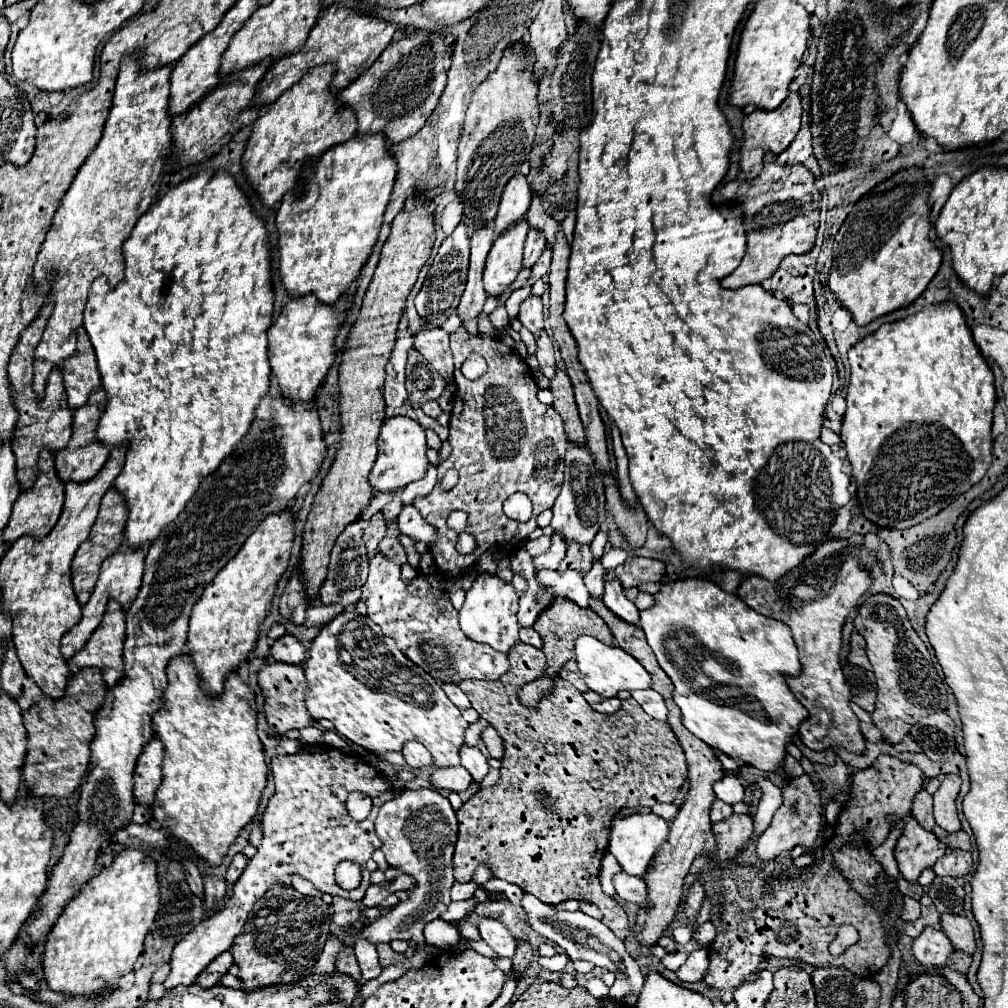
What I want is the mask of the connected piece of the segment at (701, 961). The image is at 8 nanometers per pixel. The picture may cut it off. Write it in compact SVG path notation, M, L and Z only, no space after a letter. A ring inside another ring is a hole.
M696 950L688 956L688 960L678 968L678 978L682 982L698 982L704 978L708 970L708 952L706 950Z

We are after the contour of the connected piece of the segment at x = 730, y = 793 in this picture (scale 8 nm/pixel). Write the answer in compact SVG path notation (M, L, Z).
M726 774L718 782L714 782L714 794L726 804L744 802L744 786L734 774Z

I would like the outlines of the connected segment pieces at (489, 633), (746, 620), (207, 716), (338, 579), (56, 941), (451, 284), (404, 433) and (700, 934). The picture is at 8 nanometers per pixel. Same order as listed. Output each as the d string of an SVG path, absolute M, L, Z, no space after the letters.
M482 572L474 580L472 588L466 592L464 606L460 608L460 628L464 634L476 642L490 644L498 652L508 652L518 638L518 622L516 622L516 612L518 612L518 594L510 582L504 582L496 574Z
M702 578L678 580L670 586L662 584L654 598L654 606L640 612L640 628L660 668L674 684L672 698L682 712L682 724L710 748L740 758L742 764L754 764L762 772L774 772L782 764L786 744L798 732L798 724L808 716L782 678L782 674L798 676L800 672L790 628L750 610L740 598Z
M186 654L170 660L164 704L152 716L154 732L164 744L164 762L162 784L150 808L162 830L188 844L210 866L220 866L238 832L258 812L268 768L256 734L254 692L232 672L224 694L210 698L200 690L190 664Z
M360 520L352 522L350 526L346 526L346 530L342 534L338 534L334 548L330 552L330 564L328 564L328 574L326 580L320 586L320 602L322 604L330 604L330 602L338 602L342 606L350 606L356 604L360 600L360 588L366 582L368 576L368 554L366 554L366 546L362 540L362 528L360 528Z
M124 850L114 858L108 868L102 868L98 876L90 878L78 896L74 896L68 906L58 916L52 926L42 954L44 980L50 984L50 990L72 994L72 996L104 996L118 988L118 978L128 974L142 954L142 942L150 932L156 912L160 906L158 898L158 880L156 864L140 850Z
M460 222L456 226L456 230L444 238L444 242L440 244L438 248L438 254L430 266L430 272L414 300L416 304L416 310L418 314L424 318L424 320L430 320L430 318L436 318L440 314L450 314L454 312L454 308L458 306L460 302L460 296L464 292L464 286L466 286L466 274L468 274L468 254L470 254L470 242L468 242L468 230L466 230L466 224Z
M394 416L384 420L378 436L378 458L368 476L372 488L376 488L378 492L392 492L404 488L406 484L420 480L426 472L426 466L428 458L426 458L424 428L416 420L406 416Z
M704 922L704 924L700 924L696 930L694 930L694 938L700 942L700 946L710 946L710 942L714 940L714 936L716 936L716 928L714 928L714 924L712 922Z

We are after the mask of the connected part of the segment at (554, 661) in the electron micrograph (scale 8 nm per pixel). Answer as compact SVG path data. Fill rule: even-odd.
M554 598L554 602L542 612L542 616L538 616L538 622L534 622L534 630L538 630L538 634L542 636L542 652L546 654L548 666L552 670L558 670L566 660L574 658L574 640L580 634L592 634L594 638L612 644L614 636L610 634L610 628L606 626L606 622L592 610L582 610L576 602L566 602L566 598Z

